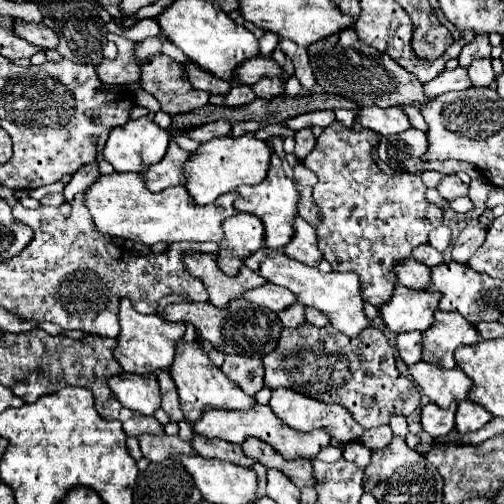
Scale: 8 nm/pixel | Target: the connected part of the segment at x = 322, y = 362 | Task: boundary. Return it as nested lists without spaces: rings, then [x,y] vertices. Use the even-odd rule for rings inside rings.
[[[301,324],[299,328],[283,330],[279,348],[263,356],[263,366],[269,390],[289,388],[319,402],[343,404],[365,430],[387,424],[393,414],[409,416],[419,408],[415,382],[399,374],[393,346],[381,330],[371,326],[353,338],[343,336],[331,324],[323,328]]]

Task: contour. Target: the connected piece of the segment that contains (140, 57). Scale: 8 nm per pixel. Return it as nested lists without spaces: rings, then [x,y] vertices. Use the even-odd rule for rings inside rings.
[[[147,38],[135,50],[135,60],[139,64],[143,64],[149,56],[155,56],[155,54],[161,54],[161,40],[159,38]]]

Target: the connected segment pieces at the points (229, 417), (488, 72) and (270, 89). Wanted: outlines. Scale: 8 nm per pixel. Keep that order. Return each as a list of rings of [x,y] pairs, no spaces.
[[[255,404],[251,410],[209,410],[203,412],[203,416],[191,424],[193,434],[205,436],[205,438],[221,438],[231,444],[243,444],[247,436],[255,436],[267,444],[271,444],[283,458],[313,458],[321,448],[329,444],[329,434],[325,430],[313,430],[313,432],[297,432],[289,426],[285,426],[281,420],[275,418],[269,406]]]
[[[491,58],[473,60],[469,66],[469,78],[471,78],[473,86],[489,86],[495,78],[495,72],[491,68]]]
[[[263,78],[263,80],[257,80],[255,86],[251,86],[251,88],[259,98],[271,100],[273,96],[277,96],[285,90],[285,84],[279,78]]]

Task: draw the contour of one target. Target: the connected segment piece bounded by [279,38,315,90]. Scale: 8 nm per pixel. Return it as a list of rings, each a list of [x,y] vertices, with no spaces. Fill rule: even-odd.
[[[283,38],[279,40],[279,48],[283,50],[285,56],[291,58],[291,62],[293,62],[293,66],[295,66],[295,76],[299,78],[301,86],[303,86],[305,90],[311,90],[313,84],[315,84],[315,76],[313,76],[313,72],[311,72],[311,64],[309,64],[309,56],[307,56],[305,48],[299,48],[295,42],[283,40]]]

